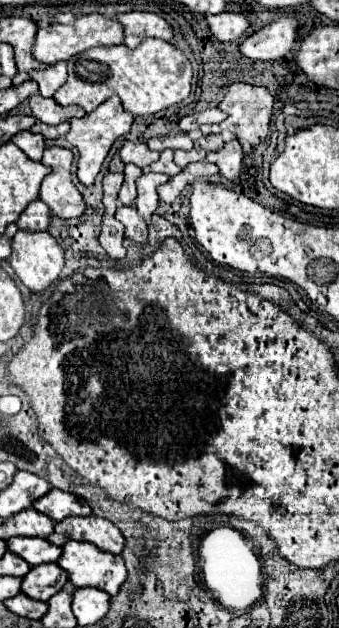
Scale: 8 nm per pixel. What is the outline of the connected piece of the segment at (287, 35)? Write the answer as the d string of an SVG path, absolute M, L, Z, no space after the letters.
M282 16L244 38L238 44L238 50L250 60L282 60L288 58L288 52L294 50L296 38L298 20L294 16Z

